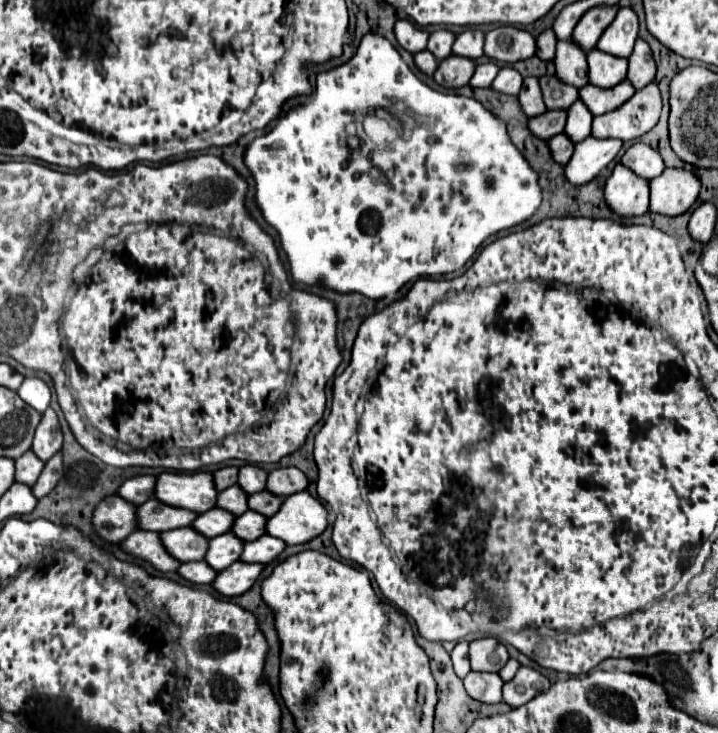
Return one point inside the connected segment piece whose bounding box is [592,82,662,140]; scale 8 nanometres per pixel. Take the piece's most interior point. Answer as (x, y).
(640, 114)

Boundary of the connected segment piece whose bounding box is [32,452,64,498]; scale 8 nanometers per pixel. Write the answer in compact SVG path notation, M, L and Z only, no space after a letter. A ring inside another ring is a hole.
M56 452L44 466L38 482L34 484L34 496L36 498L44 498L56 484L58 480L62 480L62 472L64 472L64 464L62 464L62 452Z

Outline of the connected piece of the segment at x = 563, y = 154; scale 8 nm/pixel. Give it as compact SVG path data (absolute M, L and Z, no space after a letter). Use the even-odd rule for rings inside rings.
M564 132L558 134L558 136L552 136L552 138L548 140L548 146L550 146L550 150L552 150L554 160L560 162L560 164L566 164L566 162L570 160L572 152L574 152L574 142L572 142Z

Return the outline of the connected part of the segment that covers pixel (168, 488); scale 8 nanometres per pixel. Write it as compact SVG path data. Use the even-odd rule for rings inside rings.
M164 472L164 474L158 476L154 496L164 504L178 506L178 508L188 508L188 510L198 512L198 514L208 512L218 502L218 490L214 488L212 472Z

